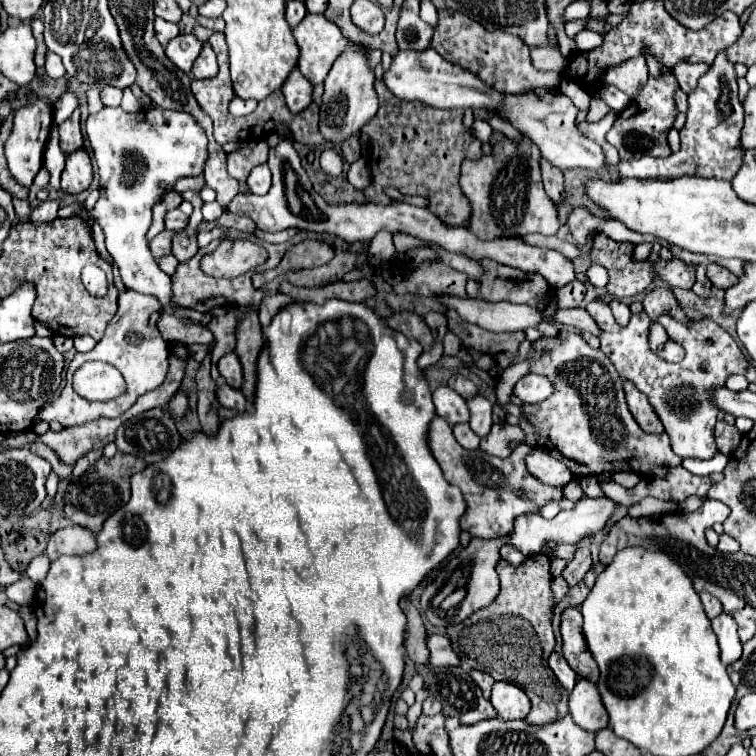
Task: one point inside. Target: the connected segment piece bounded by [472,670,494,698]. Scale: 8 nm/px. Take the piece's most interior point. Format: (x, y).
(482, 679)

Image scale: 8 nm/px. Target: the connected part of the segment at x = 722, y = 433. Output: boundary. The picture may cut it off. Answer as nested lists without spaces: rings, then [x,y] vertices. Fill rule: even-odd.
[[[718,422],[716,424],[716,444],[718,444],[718,452],[722,454],[732,454],[738,444],[742,440],[742,434],[736,426],[728,424],[728,422]]]

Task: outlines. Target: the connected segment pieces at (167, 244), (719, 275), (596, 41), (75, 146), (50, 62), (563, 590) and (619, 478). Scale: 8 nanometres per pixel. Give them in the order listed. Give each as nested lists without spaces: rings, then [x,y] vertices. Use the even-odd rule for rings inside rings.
[[[162,230],[162,232],[150,242],[150,250],[152,250],[155,260],[164,255],[171,254],[172,236],[174,236],[172,230]]]
[[[708,264],[708,266],[706,266],[706,276],[708,276],[708,280],[712,282],[712,286],[724,288],[724,290],[728,290],[730,286],[734,286],[734,284],[738,282],[738,276],[732,274],[730,270],[726,270],[726,268],[720,266],[720,264]]]
[[[584,30],[584,32],[576,34],[576,44],[578,44],[578,48],[580,48],[582,52],[588,52],[588,50],[592,50],[592,48],[600,48],[602,38],[604,38],[604,34],[600,34],[600,32]]]
[[[74,110],[74,114],[60,124],[60,148],[66,154],[72,154],[84,146],[84,138],[80,132],[80,110]]]
[[[52,52],[46,54],[46,66],[44,66],[44,70],[46,70],[46,74],[48,74],[50,78],[54,78],[54,80],[66,76],[66,70],[64,70],[64,64],[62,64],[60,56],[58,56],[58,54],[52,54]]]
[[[562,576],[552,580],[552,594],[554,594],[554,598],[552,598],[552,606],[556,606],[556,604],[568,594],[568,584],[562,580]]]
[[[616,472],[614,474],[614,482],[622,484],[626,488],[632,488],[638,482],[638,474],[634,474],[634,472]]]

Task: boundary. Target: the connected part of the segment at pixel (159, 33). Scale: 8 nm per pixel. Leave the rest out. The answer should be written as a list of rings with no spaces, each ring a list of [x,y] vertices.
[[[160,18],[154,20],[154,30],[156,30],[156,38],[160,40],[162,46],[166,46],[172,38],[176,38],[180,34],[178,32],[178,24],[166,22],[166,20],[160,20]]]

